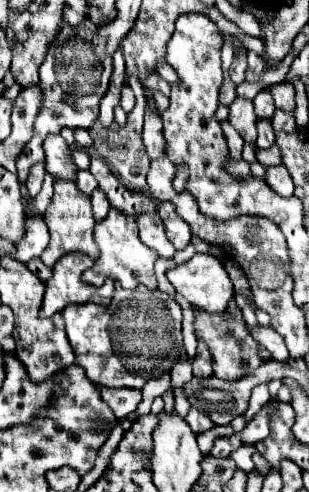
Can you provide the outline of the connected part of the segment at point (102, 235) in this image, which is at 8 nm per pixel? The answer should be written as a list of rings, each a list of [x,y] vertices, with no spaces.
[[[111,209],[109,215],[95,225],[95,243],[99,245],[99,259],[92,268],[82,274],[82,281],[101,286],[106,279],[119,281],[125,289],[135,289],[137,285],[145,285],[149,289],[157,289],[157,279],[153,273],[153,263],[157,261],[155,251],[147,249],[137,235],[137,217],[123,215],[121,211]]]

